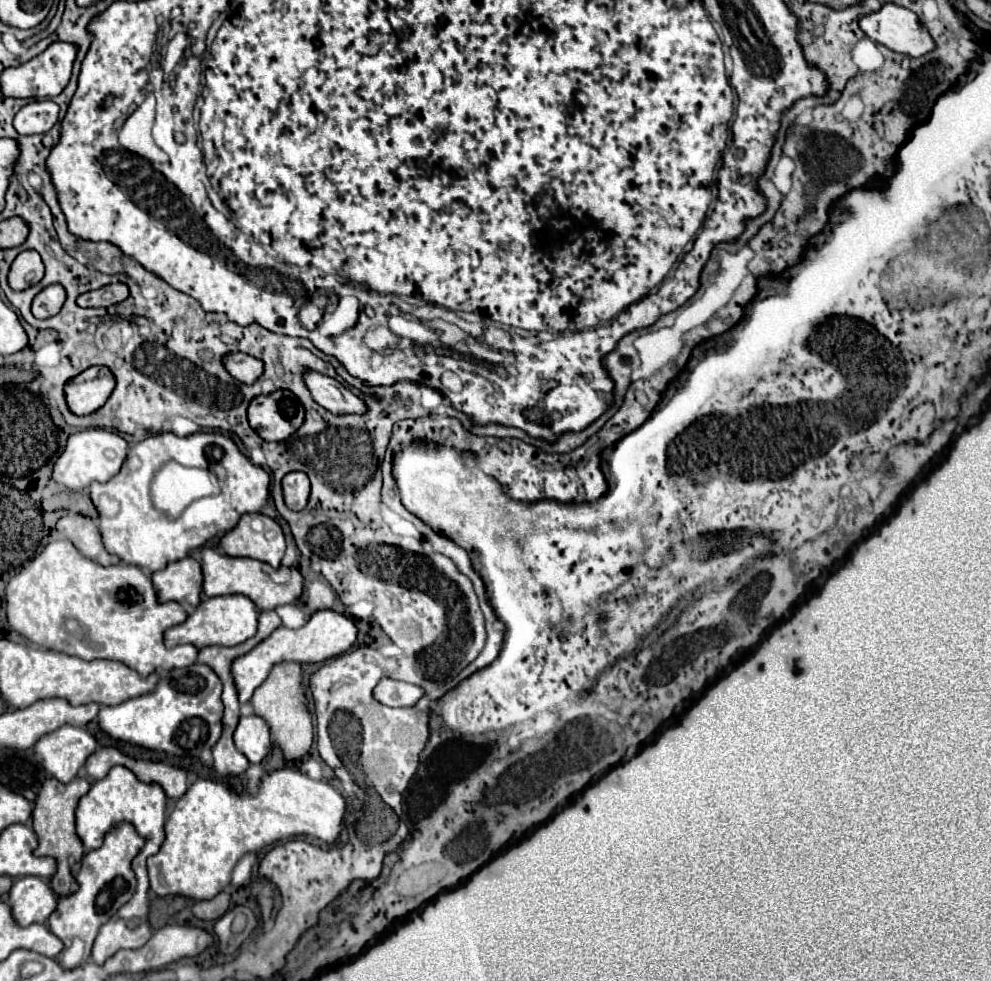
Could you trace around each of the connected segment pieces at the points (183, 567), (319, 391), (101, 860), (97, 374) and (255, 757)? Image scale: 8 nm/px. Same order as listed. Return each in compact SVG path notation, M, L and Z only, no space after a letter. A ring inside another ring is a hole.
M187 556L179 562L171 562L161 572L155 572L153 578L155 590L159 594L161 602L179 602L179 604L191 604L193 608L199 606L201 594L203 594L203 570L201 564Z
M307 372L305 382L307 382L307 388L311 390L311 396L315 398L315 402L337 416L341 416L341 414L363 416L369 410L367 404L357 394L353 394L349 388L339 384L335 378L329 378L319 372Z
M119 824L115 826L103 840L103 846L97 850L91 850L83 856L81 870L77 874L77 884L79 888L65 896L59 898L57 910L49 918L49 928L51 932L63 940L63 944L69 948L73 938L81 938L85 942L85 956L89 956L91 946L95 942L97 930L123 906L129 902L129 898L135 894L137 888L137 878L131 868L133 858L141 852L143 840L135 832L131 824Z
M91 366L65 386L67 406L73 414L85 416L99 410L115 390L115 376L107 366Z
M243 716L235 728L233 734L235 746L247 756L247 760L251 764L261 762L269 748L271 748L271 734L269 734L269 726L263 718L259 716Z

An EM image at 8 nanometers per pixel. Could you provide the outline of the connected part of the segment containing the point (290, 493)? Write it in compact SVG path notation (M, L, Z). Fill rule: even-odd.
M291 472L287 478L283 478L283 496L285 504L291 510L303 510L311 496L311 482L305 472Z

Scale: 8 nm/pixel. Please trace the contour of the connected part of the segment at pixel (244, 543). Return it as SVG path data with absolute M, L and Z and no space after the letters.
M245 514L235 530L221 538L221 550L233 558L253 558L279 568L285 554L285 538L281 526L265 514Z

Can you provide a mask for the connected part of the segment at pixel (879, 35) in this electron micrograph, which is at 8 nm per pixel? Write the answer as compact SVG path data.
M885 4L879 12L861 18L859 26L871 40L911 58L935 48L935 40L919 16L897 4Z

